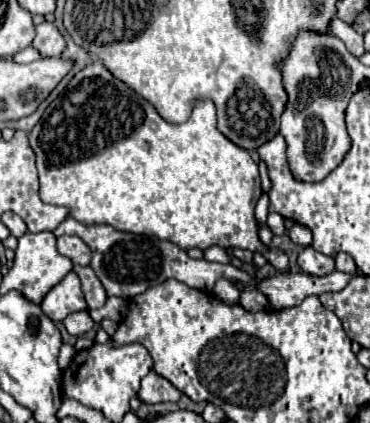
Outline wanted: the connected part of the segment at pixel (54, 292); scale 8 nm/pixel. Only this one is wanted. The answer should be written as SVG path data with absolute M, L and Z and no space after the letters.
M68 273L56 287L52 287L40 305L52 321L64 321L70 313L84 311L86 301L76 273Z

